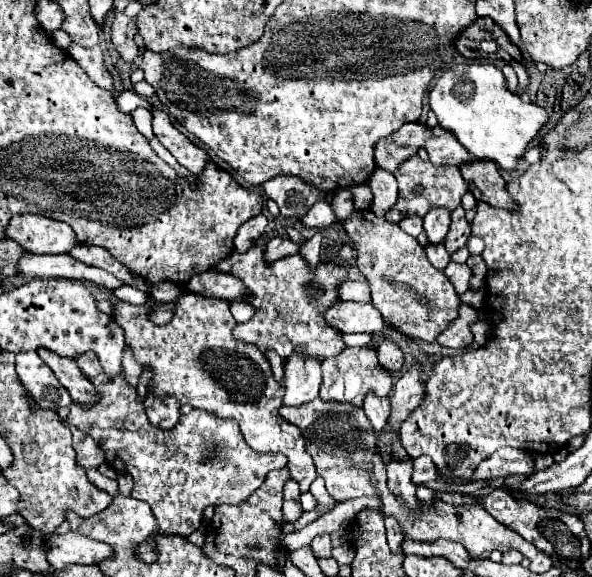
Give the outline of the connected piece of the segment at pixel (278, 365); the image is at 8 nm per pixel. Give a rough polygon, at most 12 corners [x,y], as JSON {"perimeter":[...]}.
{"perimeter":[[268,353],[268,361],[272,365],[272,373],[282,383],[284,361],[276,353]]}

